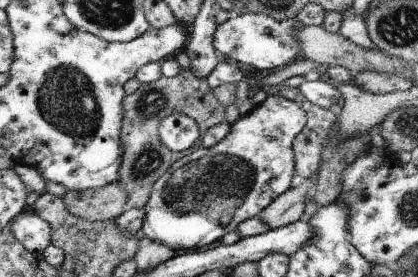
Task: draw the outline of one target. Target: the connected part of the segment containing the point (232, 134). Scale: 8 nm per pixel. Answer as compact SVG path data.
M267 95L264 101L230 124L230 131L208 148L195 146L169 165L154 183L144 205L140 235L165 245L175 253L205 249L218 242L225 233L235 230L242 221L257 216L271 201L290 188L294 173L292 139L306 124L306 113L296 101Z

